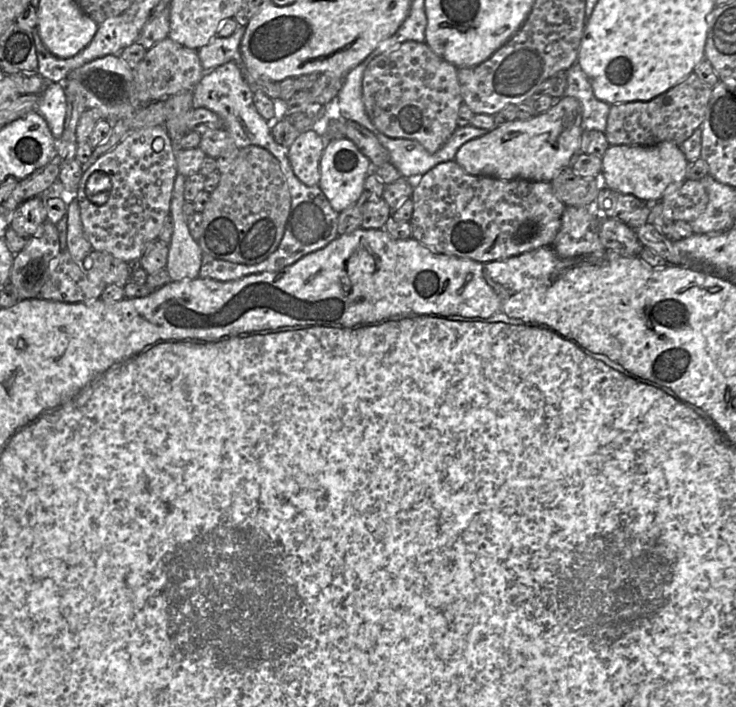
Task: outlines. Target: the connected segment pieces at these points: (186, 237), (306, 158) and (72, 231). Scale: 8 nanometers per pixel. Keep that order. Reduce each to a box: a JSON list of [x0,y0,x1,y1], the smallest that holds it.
[[166,174,202,281],[288,130,325,186],[66,199,92,263]]

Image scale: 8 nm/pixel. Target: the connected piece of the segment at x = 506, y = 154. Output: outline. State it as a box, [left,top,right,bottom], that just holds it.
[454,96,582,182]

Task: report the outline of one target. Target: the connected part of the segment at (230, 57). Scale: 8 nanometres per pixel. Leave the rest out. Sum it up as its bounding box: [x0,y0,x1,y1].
[198,26,245,71]

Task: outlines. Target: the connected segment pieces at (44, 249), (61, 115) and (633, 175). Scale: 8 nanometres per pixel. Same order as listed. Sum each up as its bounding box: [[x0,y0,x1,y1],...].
[[8,217,60,301],[38,83,67,140],[602,141,688,203]]

